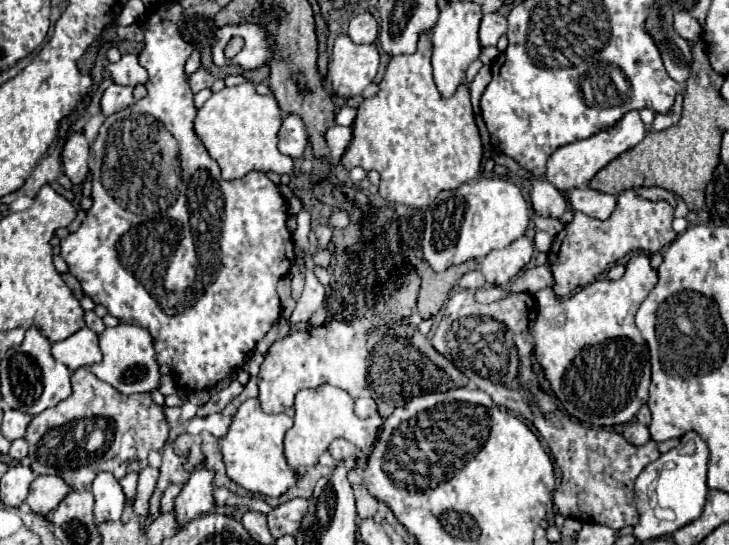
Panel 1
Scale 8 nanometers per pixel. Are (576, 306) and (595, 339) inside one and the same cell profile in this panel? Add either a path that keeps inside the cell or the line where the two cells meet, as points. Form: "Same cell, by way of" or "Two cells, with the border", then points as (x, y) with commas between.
Same cell, by way of (594, 339)

